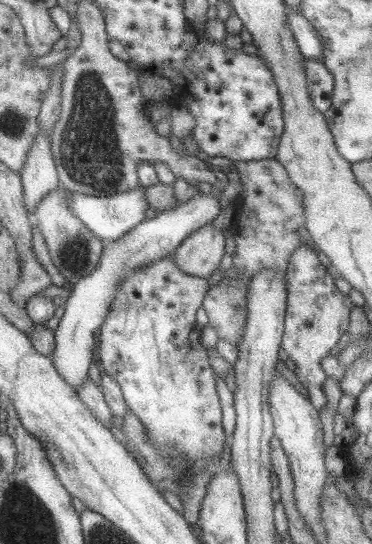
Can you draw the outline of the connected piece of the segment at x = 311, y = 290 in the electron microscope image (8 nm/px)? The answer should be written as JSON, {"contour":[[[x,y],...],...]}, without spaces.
{"contour":[[[309,245],[298,246],[291,256],[289,266],[287,267],[287,314],[286,330],[283,334],[283,348],[288,353],[289,360],[296,364],[295,374],[298,376],[300,383],[310,393],[312,405],[317,410],[322,410],[327,405],[328,399],[326,394],[327,375],[325,374],[320,362],[322,358],[329,356],[331,350],[341,342],[344,333],[349,330],[349,314],[352,310],[353,303],[350,295],[343,293],[336,286],[336,279],[328,272],[328,268],[318,259],[318,251],[310,249]]]}

